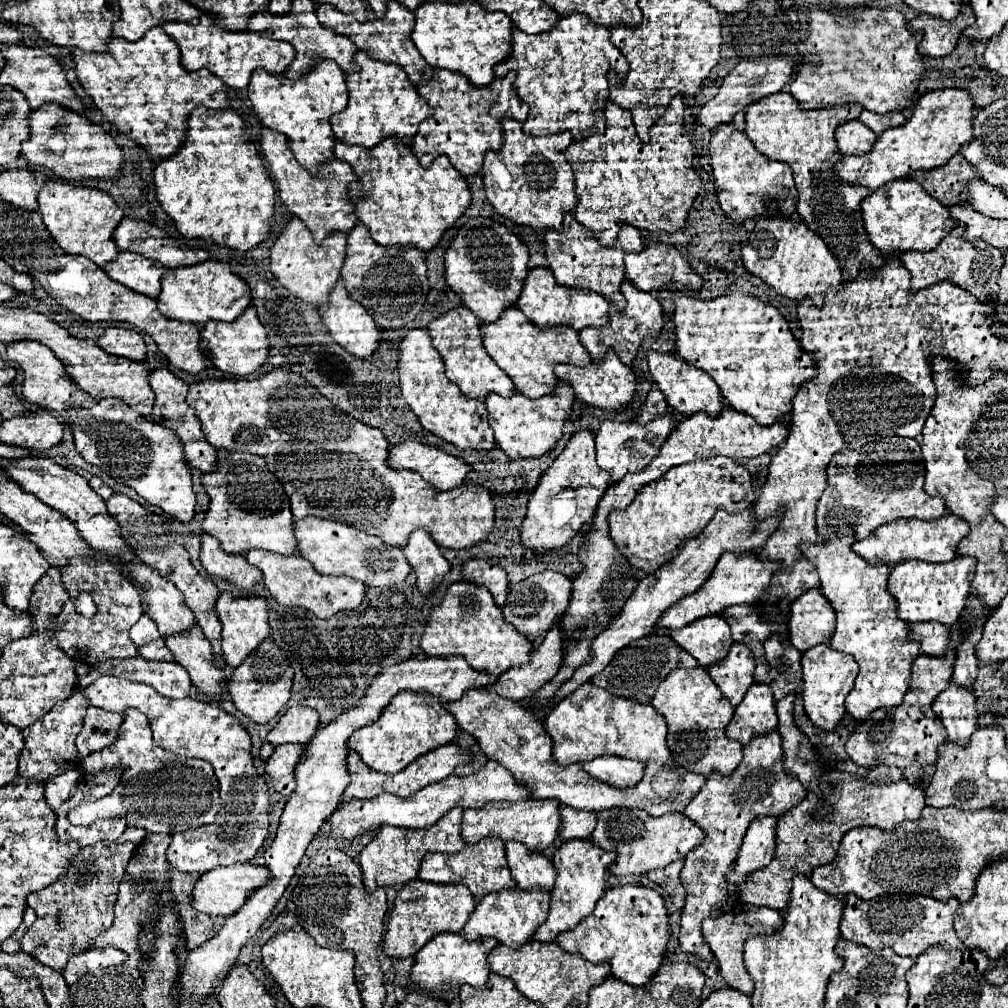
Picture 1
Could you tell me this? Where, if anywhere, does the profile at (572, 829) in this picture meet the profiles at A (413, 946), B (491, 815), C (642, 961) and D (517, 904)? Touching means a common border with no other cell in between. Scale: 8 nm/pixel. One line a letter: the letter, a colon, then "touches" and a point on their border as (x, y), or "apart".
A: apart
B: touches (560, 820)
C: apart
D: apart

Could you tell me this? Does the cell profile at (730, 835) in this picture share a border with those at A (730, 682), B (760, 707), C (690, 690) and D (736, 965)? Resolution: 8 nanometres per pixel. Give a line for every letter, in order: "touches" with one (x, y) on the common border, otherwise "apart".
A: apart
B: touches (758, 736)
C: touches (733, 769)
D: touches (703, 935)

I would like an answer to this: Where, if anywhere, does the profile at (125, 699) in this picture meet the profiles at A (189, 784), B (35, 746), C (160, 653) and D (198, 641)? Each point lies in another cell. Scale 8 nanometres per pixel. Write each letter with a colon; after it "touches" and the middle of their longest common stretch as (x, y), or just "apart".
A: touches (173, 751)
B: touches (85, 696)
C: apart
D: touches (210, 700)

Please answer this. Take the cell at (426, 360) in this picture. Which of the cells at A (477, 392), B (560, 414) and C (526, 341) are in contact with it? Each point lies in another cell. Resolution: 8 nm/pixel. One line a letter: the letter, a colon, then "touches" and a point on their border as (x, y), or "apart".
A: touches (444, 370)
B: touches (489, 423)
C: apart

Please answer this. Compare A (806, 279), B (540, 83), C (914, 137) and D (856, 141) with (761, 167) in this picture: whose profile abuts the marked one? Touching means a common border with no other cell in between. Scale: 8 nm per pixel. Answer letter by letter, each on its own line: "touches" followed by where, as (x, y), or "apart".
A: touches (774, 215)
B: apart
C: apart
D: apart

